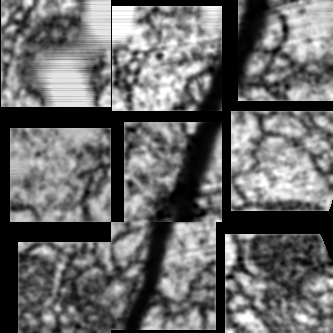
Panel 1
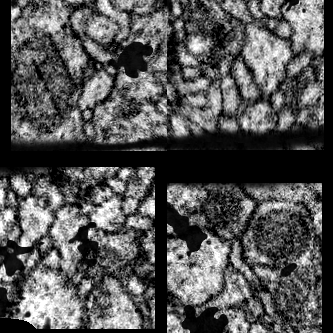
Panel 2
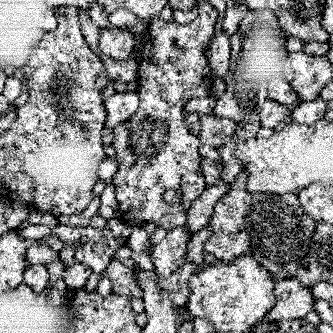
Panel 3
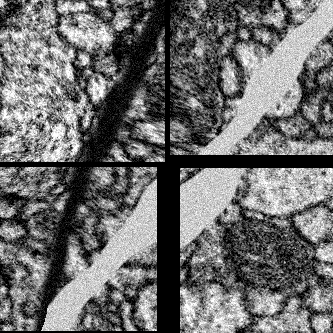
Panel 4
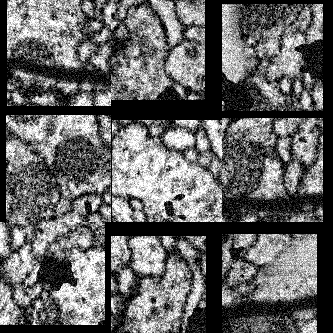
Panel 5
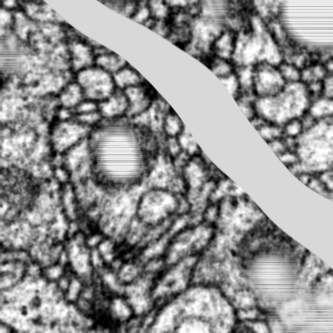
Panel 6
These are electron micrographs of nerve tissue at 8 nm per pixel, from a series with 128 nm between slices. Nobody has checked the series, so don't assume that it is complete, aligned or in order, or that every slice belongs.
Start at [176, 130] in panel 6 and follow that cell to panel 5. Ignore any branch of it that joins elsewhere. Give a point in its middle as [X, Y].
[286, 125]

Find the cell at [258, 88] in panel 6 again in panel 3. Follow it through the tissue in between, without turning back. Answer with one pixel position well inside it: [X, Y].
[278, 90]

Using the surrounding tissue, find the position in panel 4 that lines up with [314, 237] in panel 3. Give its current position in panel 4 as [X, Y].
[300, 263]

